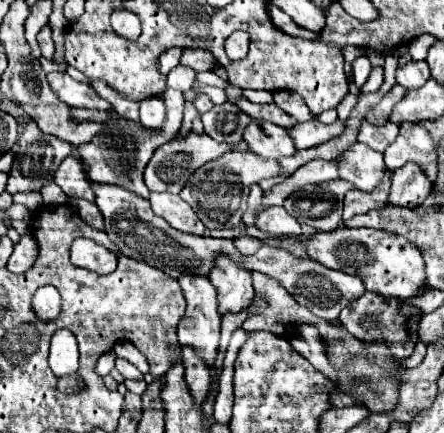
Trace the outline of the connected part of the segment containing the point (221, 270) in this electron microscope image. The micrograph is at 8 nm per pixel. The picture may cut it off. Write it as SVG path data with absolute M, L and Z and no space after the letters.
M225 257L217 261L217 269L213 269L209 281L217 291L219 317L247 311L253 303L251 273L245 273L245 269L237 269L237 265L233 265L233 261L225 261Z

